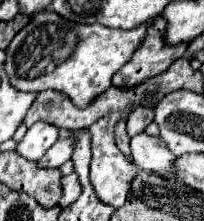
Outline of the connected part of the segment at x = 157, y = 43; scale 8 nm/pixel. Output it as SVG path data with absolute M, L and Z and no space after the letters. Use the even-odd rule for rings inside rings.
M160 16L158 20L152 20L146 30L146 38L136 48L134 58L130 58L112 80L112 86L116 88L134 88L170 68L170 64L184 56L186 44L178 46L166 46L164 40L164 28L166 22Z

